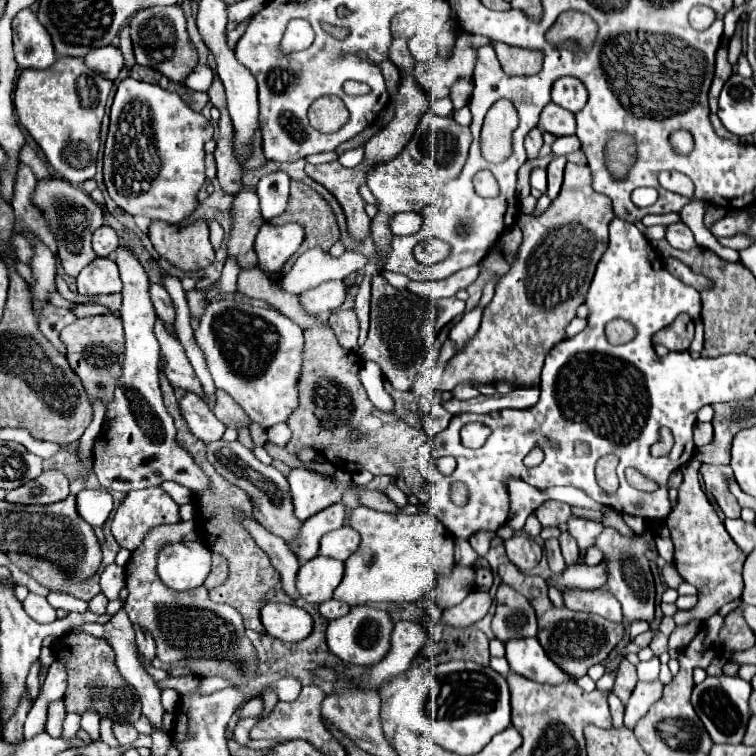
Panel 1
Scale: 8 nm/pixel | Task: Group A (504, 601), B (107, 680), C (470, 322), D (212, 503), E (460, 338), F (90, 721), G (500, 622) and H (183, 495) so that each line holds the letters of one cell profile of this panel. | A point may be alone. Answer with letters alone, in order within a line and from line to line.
A G
B
C E
D
F
H

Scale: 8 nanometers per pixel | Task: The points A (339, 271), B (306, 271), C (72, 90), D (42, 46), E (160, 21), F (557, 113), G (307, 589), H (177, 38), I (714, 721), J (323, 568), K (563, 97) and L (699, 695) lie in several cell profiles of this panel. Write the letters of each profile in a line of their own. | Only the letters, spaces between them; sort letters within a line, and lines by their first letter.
A B
C
D
E H
F
G J
I L
K

